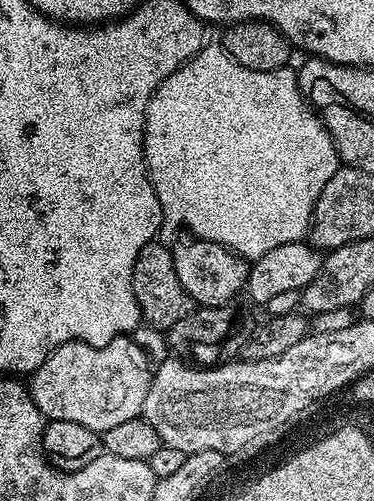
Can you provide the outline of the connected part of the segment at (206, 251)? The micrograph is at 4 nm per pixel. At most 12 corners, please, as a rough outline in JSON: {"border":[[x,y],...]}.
{"border":[[187,232],[172,267],[199,307],[222,307],[245,289],[247,259]]}

